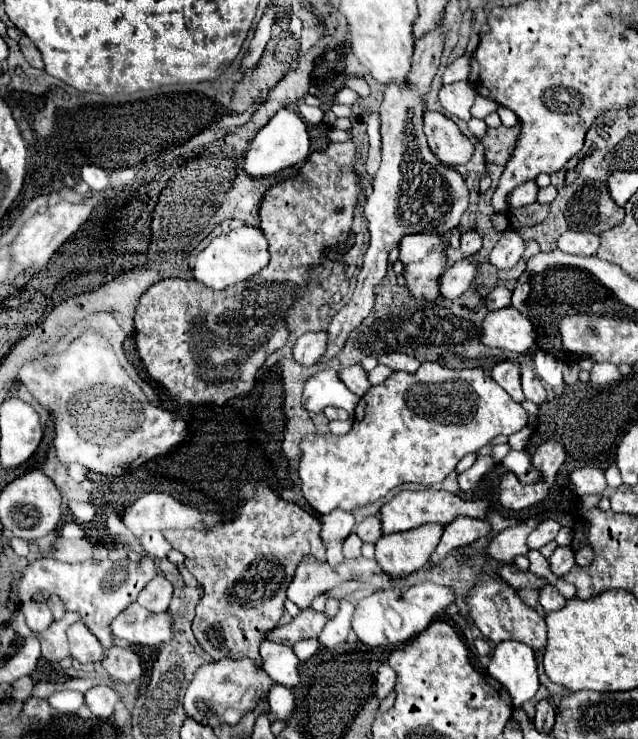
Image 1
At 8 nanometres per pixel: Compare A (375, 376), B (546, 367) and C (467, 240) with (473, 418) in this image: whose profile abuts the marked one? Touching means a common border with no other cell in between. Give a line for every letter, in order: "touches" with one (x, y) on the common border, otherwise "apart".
A: touches (383, 381)
B: apart
C: apart

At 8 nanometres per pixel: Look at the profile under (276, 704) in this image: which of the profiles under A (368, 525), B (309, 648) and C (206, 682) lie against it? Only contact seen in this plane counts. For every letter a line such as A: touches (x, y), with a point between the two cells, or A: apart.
A: apart
B: apart
C: touches (269, 691)

